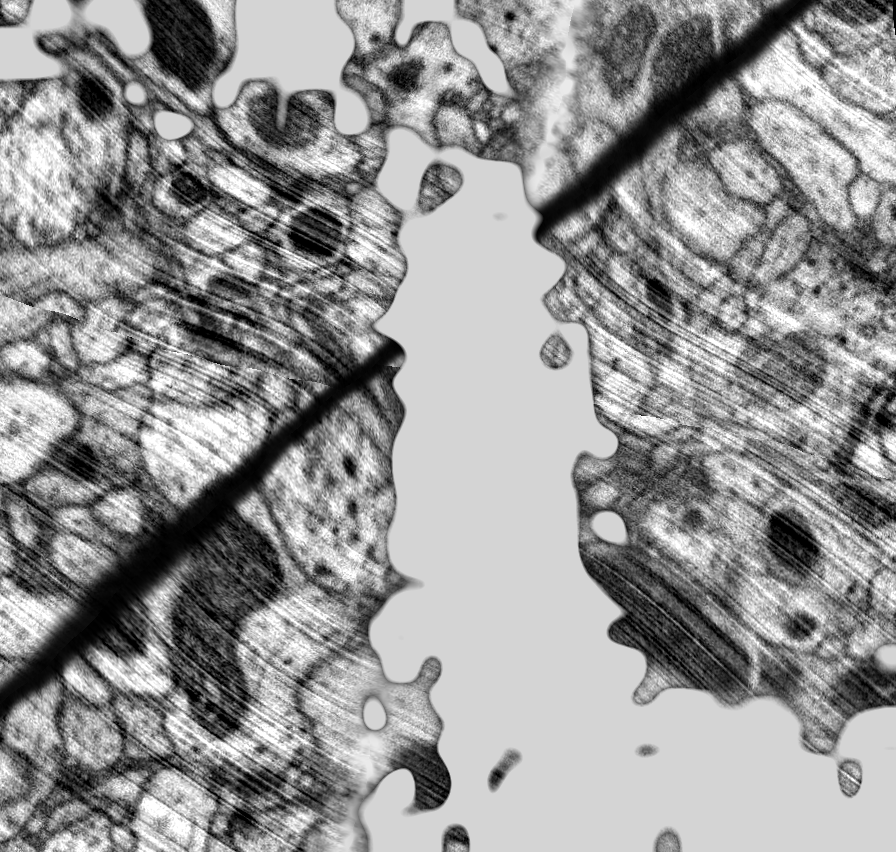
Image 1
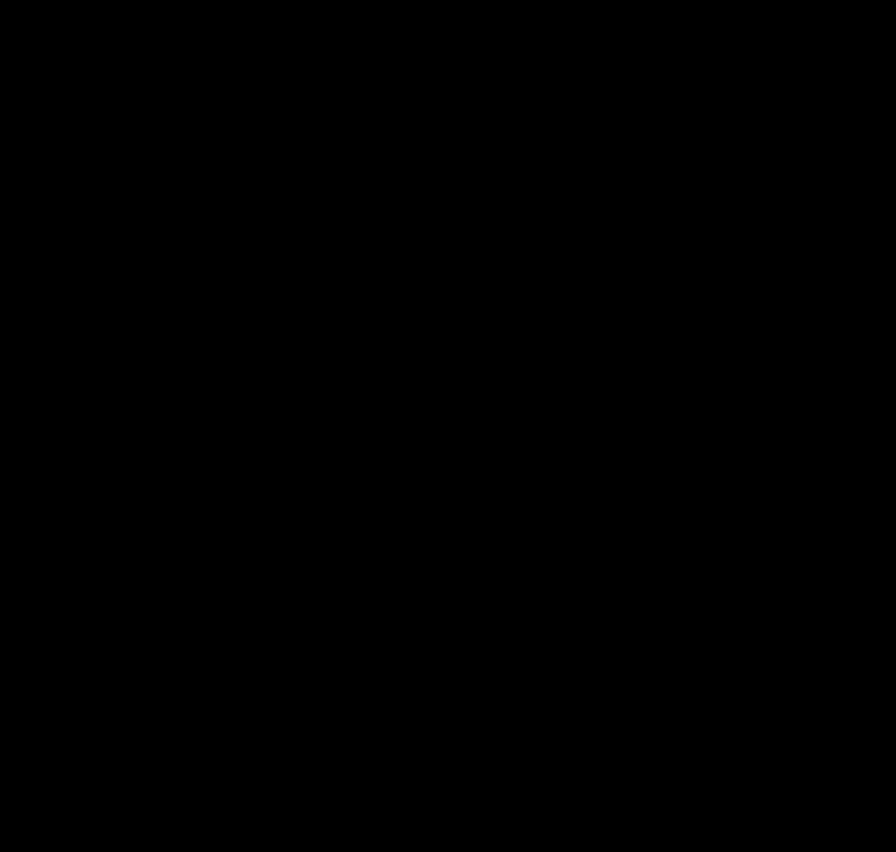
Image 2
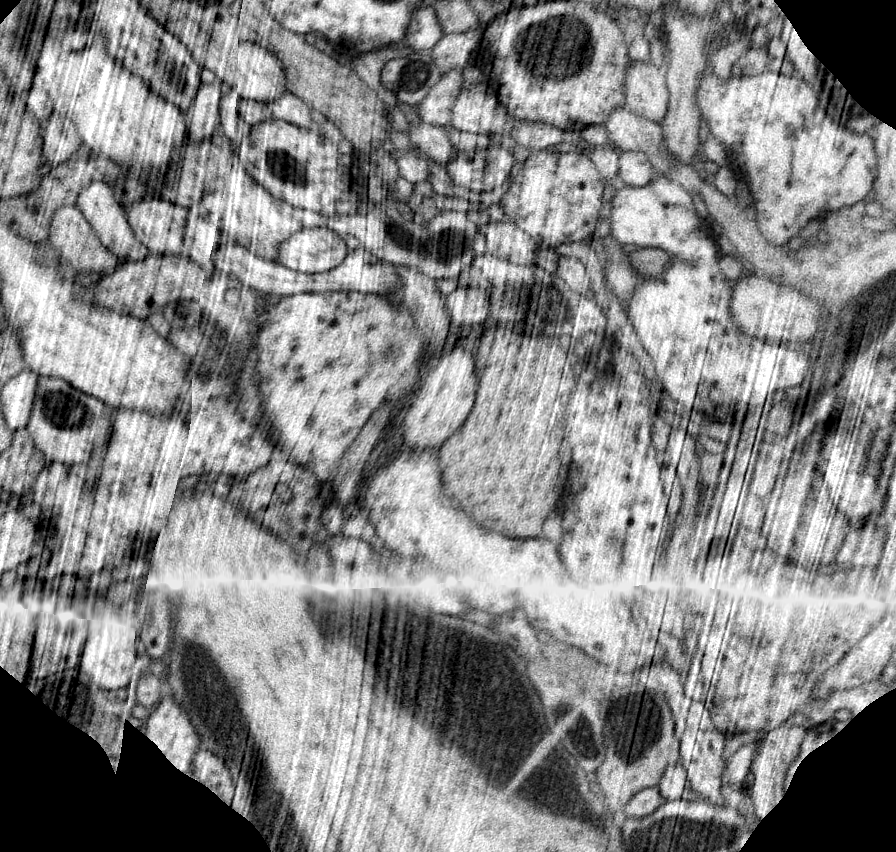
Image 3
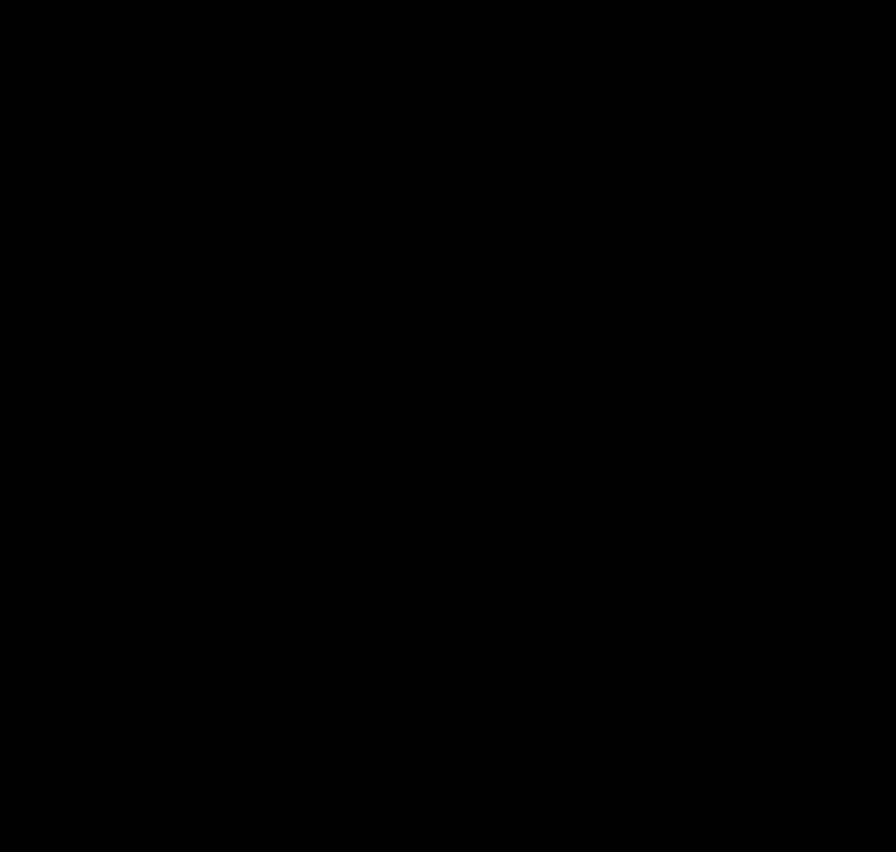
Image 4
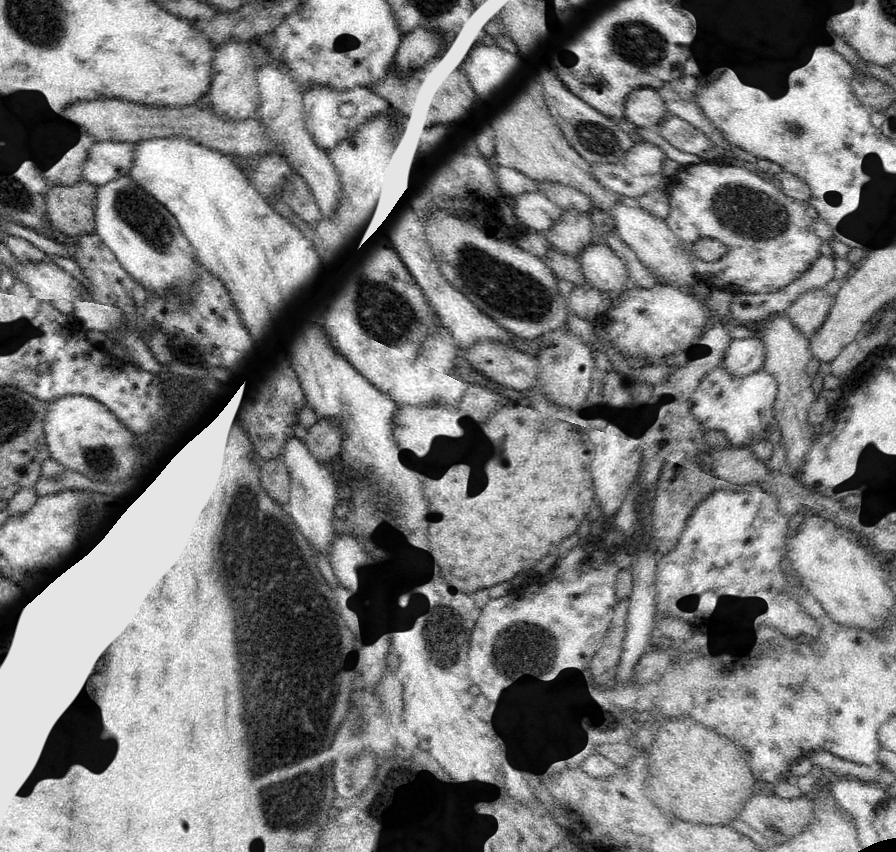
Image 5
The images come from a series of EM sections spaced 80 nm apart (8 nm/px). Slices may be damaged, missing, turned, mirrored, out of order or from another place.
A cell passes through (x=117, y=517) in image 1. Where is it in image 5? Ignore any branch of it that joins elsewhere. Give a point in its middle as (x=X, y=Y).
(x=330, y=115)

